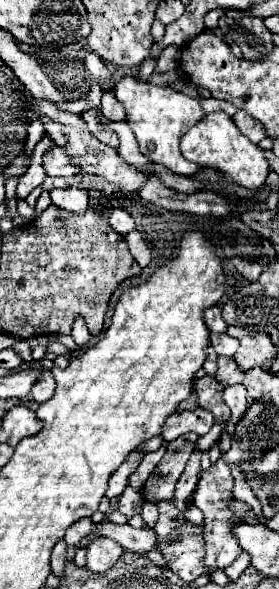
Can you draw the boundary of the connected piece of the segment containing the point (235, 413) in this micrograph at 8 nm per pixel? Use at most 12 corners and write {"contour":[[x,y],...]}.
{"contour":[[225,386],[223,400],[231,408],[227,432],[247,410],[247,388]]}

